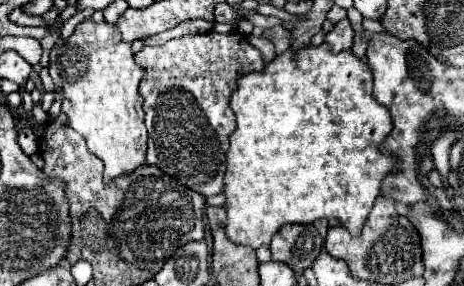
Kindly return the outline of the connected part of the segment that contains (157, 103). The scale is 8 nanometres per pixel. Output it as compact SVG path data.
M198 33L172 39L160 47L144 47L134 55L136 63L144 69L140 83L140 95L144 97L144 123L148 127L148 155L146 161L166 171L180 185L190 187L204 197L218 195L222 191L222 179L226 171L228 137L236 129L236 117L230 109L230 95L238 77L252 71L262 71L264 63L260 51L254 49L240 33Z

